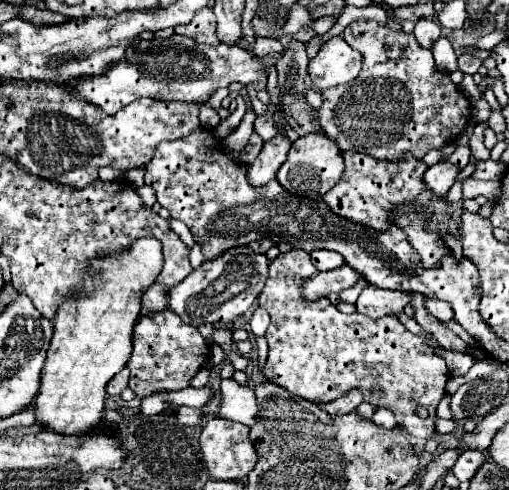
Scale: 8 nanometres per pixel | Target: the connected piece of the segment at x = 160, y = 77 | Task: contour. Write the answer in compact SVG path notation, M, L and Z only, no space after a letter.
M172 35L166 39L140 41L134 51L134 57L118 61L112 71L104 75L96 75L90 79L82 79L74 89L76 97L84 97L94 105L100 105L106 113L114 115L124 105L132 103L140 97L152 97L160 101L198 101L204 103L216 89L228 87L232 81L242 85L258 83L268 77L268 69L276 67L276 63L284 57L284 53L274 53L268 57L258 57L248 49L238 45L220 43L216 47L200 45L190 37Z

